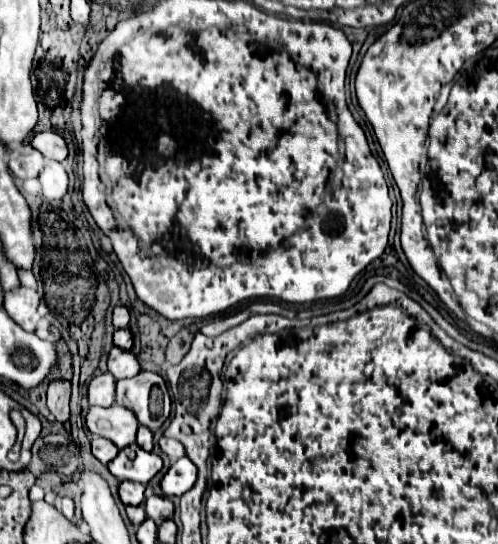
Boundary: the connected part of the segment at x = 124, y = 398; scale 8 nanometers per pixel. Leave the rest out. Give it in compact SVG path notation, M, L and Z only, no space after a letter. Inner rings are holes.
M141 372L133 378L125 378L125 380L117 380L117 396L115 402L119 406L125 406L129 410L135 412L139 424L151 428L153 432L169 418L167 410L169 406L163 406L163 414L153 414L151 412L151 390L153 388L161 388L163 398L165 398L165 380L155 374L155 372Z

